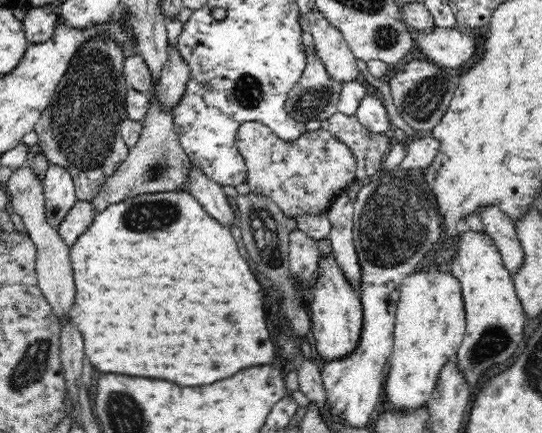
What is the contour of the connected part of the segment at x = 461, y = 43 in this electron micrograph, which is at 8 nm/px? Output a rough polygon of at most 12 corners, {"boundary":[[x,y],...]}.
{"boundary":[[414,31],[430,62],[451,71],[476,52],[474,33]]}

